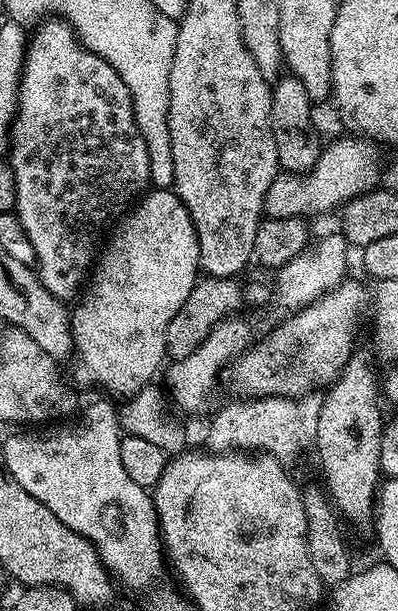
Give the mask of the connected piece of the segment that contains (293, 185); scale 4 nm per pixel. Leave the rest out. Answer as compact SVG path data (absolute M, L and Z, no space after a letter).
M346 134L343 140L327 143L322 149L322 157L314 163L311 172L291 174L279 171L272 186L268 186L265 215L269 218L300 218L306 214L304 212L330 212L333 208L335 211L352 198L375 191L377 184L374 183L380 180L377 150L371 141L354 134Z

